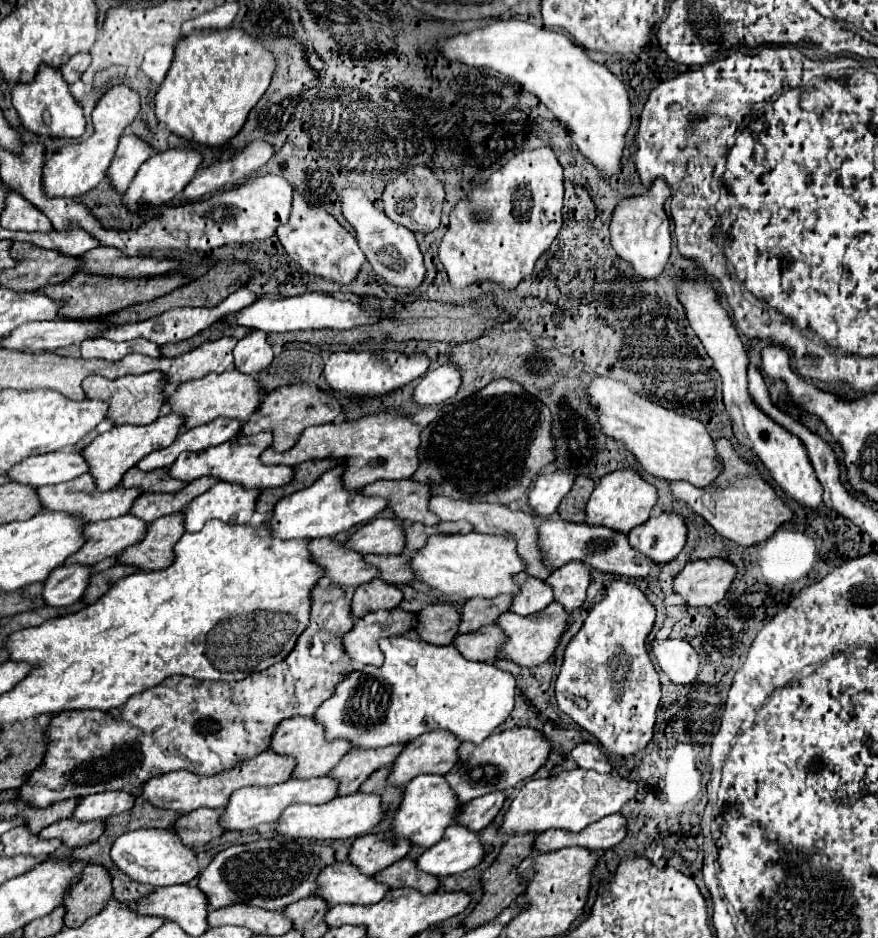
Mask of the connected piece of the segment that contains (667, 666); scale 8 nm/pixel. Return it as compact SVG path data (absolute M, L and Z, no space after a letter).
M655 640L653 654L673 684L689 684L699 674L697 650L685 640Z

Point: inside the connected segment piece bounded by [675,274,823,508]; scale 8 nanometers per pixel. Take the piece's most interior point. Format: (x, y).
(785, 457)

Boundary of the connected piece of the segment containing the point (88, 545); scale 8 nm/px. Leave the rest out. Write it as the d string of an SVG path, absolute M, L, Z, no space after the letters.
M133 514L91 522L85 526L85 546L77 554L67 558L65 564L71 564L73 560L81 560L81 564L97 564L109 556L117 556L129 546L141 542L147 530L149 524Z

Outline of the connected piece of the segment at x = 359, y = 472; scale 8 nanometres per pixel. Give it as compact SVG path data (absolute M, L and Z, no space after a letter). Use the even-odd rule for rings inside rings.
M379 412L353 422L325 424L307 428L299 442L287 452L273 452L271 448L261 454L263 464L289 464L297 466L307 460L333 458L343 460L345 466L345 488L361 490L377 480L401 480L411 478L419 468L419 436L423 426L411 422L407 416L395 416L389 412Z

